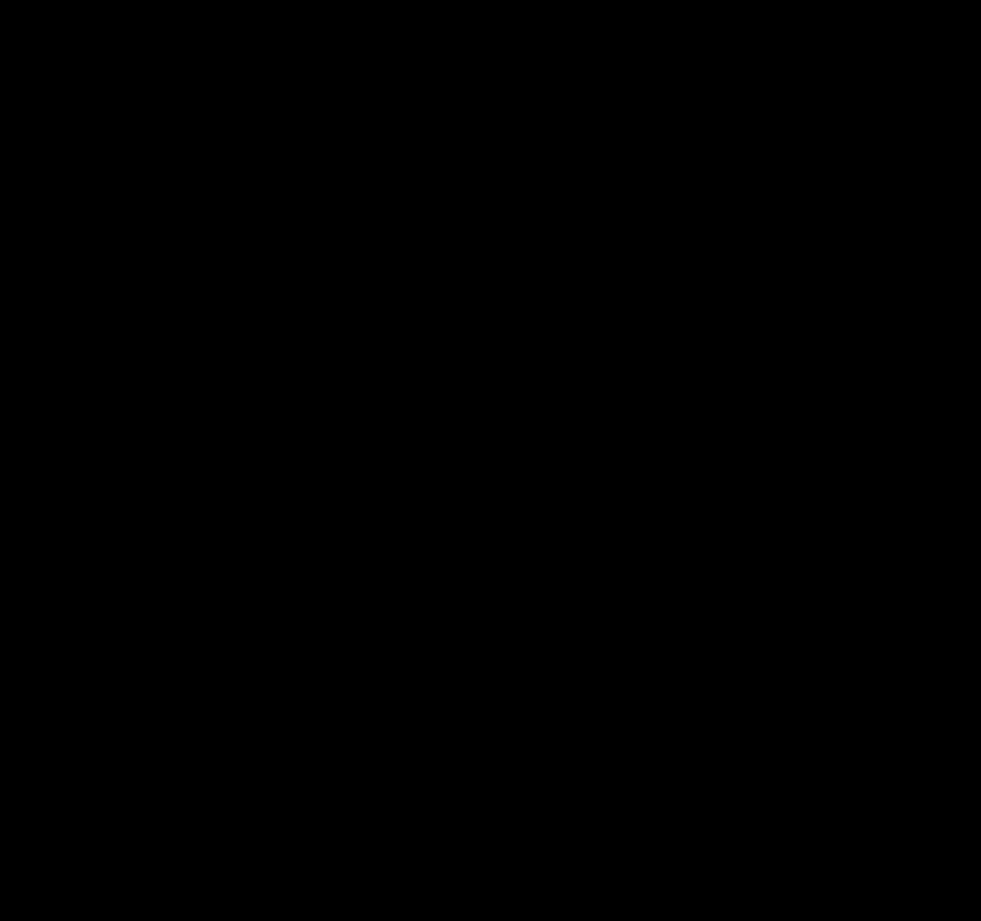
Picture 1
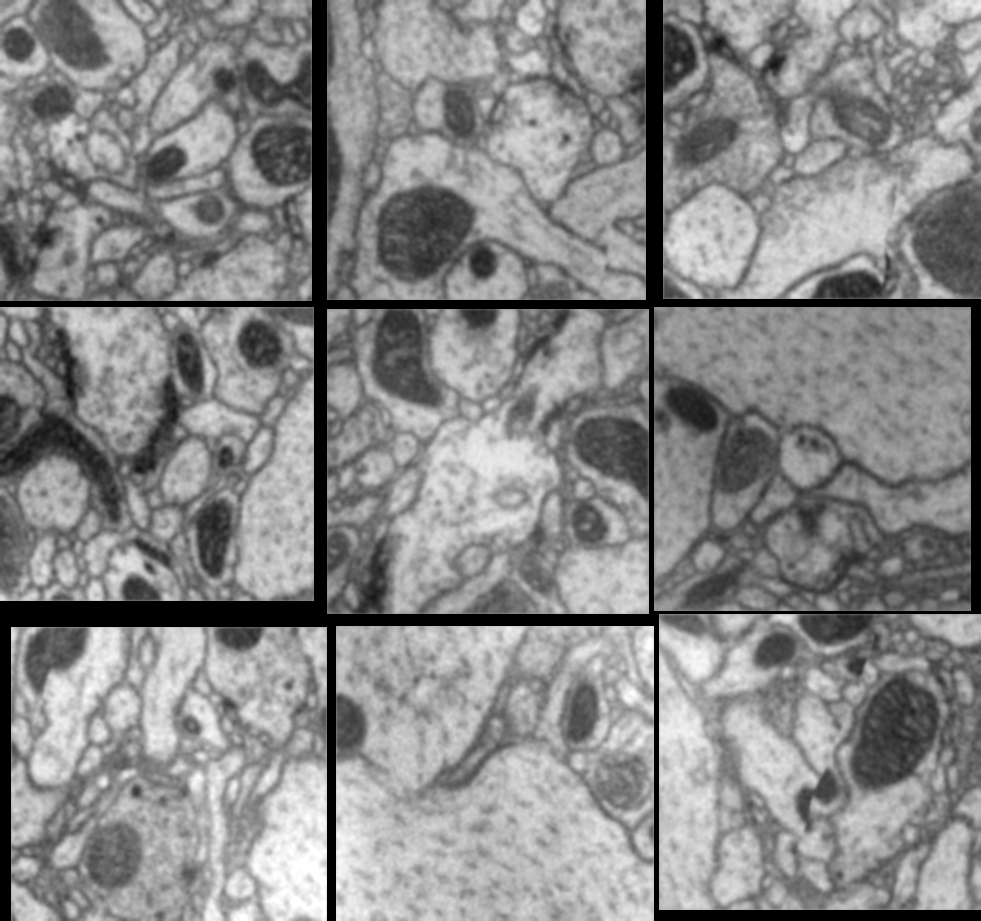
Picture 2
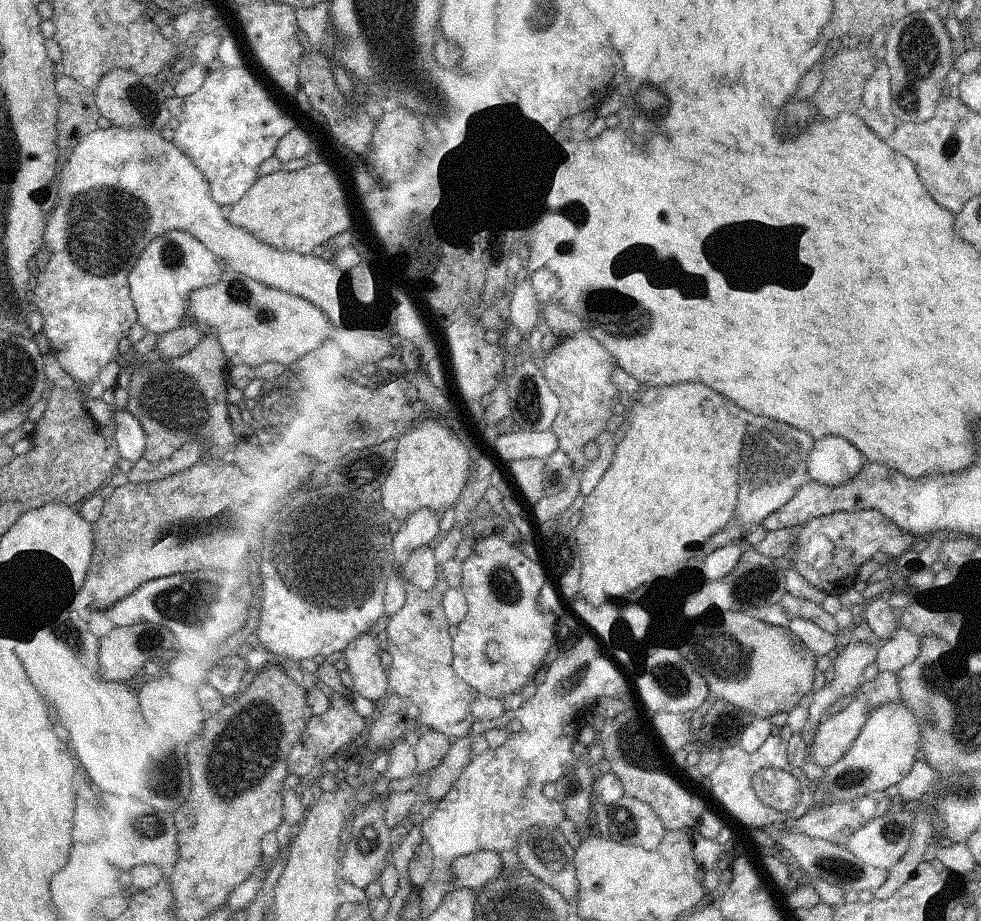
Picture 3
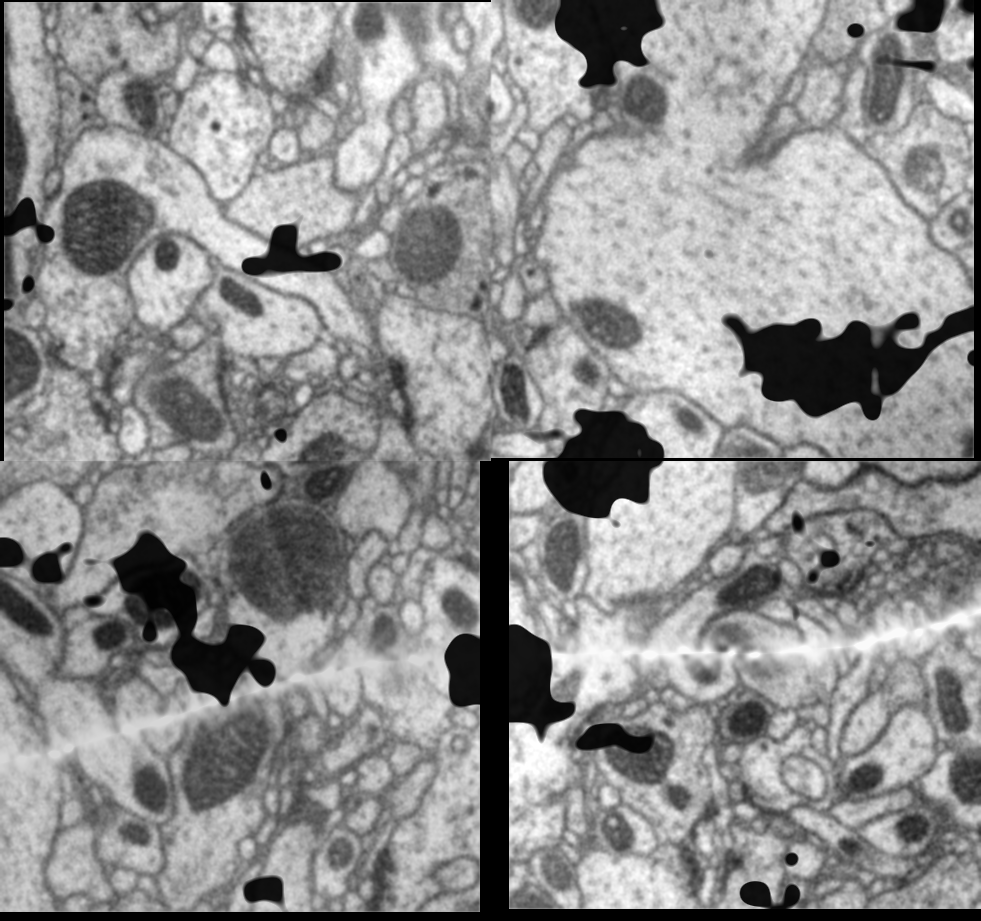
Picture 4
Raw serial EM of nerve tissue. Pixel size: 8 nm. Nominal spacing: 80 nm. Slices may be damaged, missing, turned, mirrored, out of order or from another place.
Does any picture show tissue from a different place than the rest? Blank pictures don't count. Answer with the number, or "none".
none

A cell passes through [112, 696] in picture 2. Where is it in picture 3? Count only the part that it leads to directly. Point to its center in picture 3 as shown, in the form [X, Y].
[397, 139]

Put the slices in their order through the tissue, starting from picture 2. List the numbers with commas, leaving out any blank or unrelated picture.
2, 4, 3

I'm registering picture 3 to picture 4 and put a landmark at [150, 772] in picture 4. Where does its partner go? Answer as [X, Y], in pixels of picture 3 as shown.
[169, 766]

